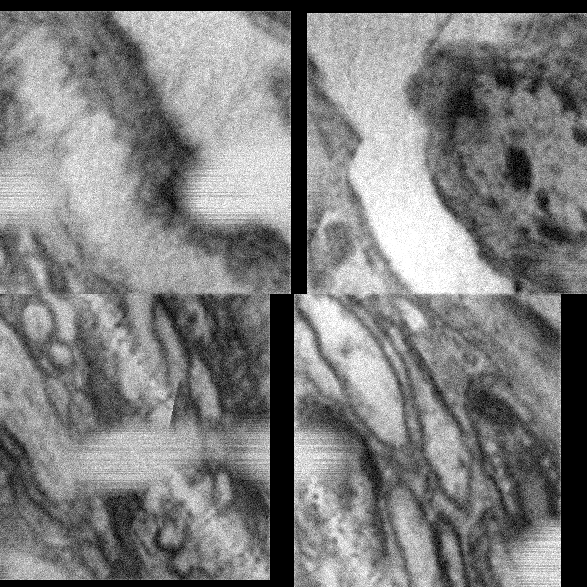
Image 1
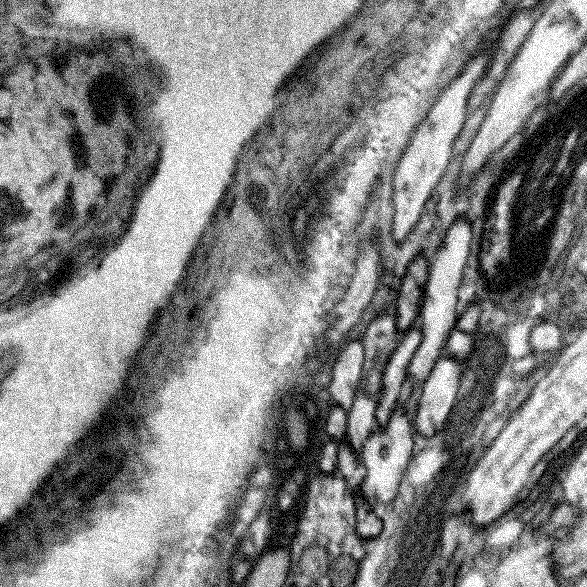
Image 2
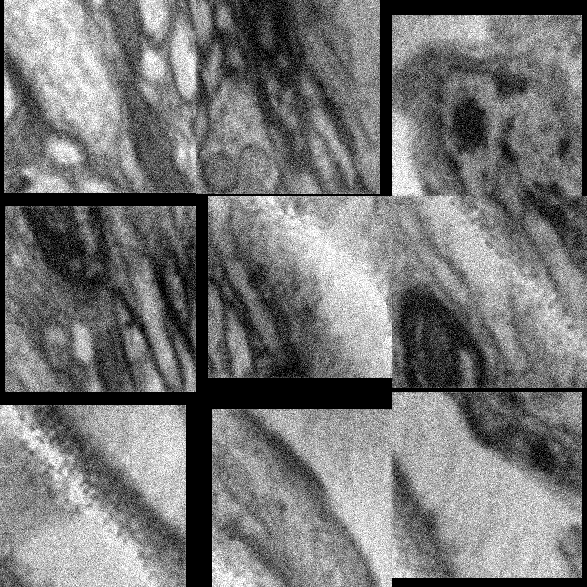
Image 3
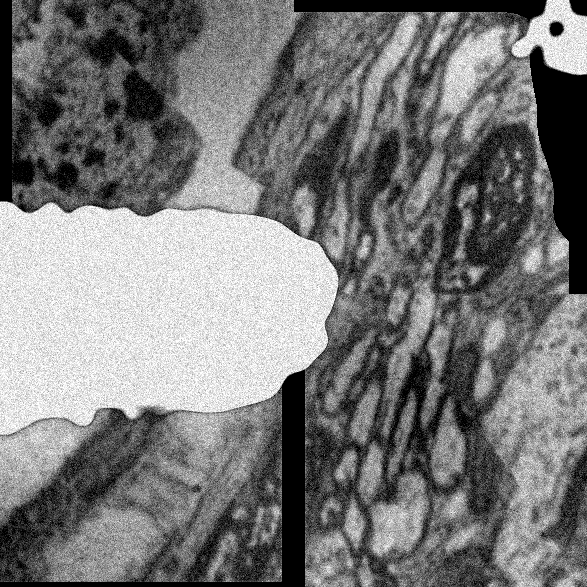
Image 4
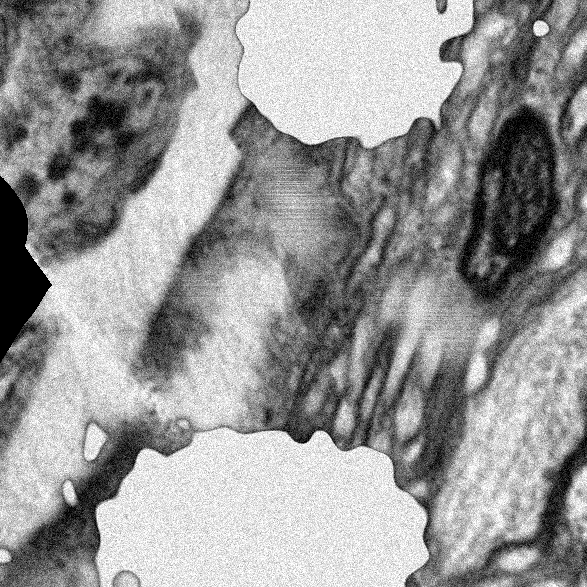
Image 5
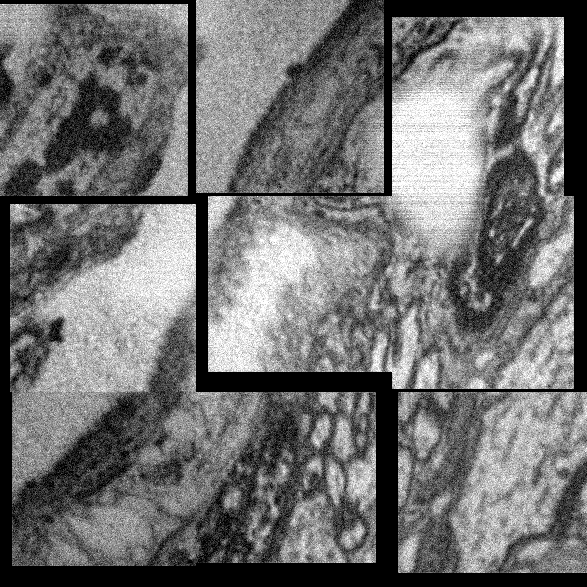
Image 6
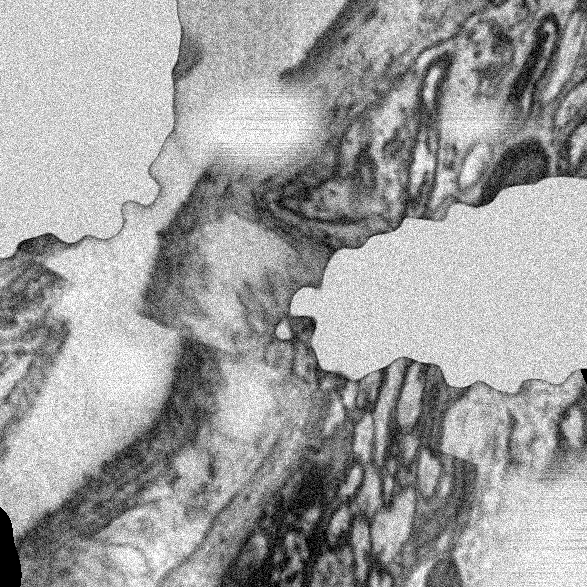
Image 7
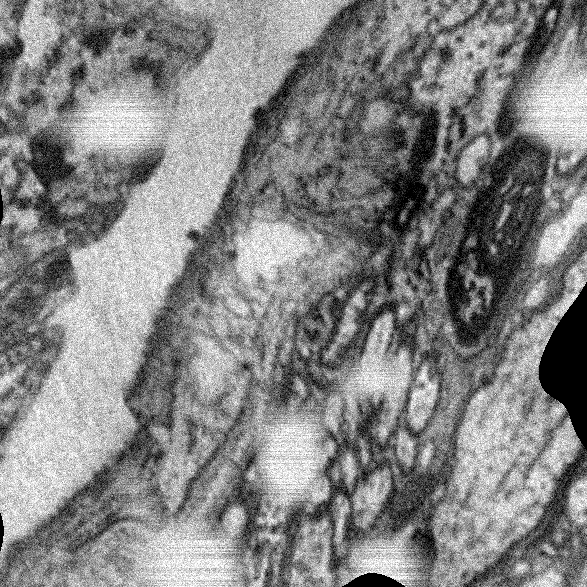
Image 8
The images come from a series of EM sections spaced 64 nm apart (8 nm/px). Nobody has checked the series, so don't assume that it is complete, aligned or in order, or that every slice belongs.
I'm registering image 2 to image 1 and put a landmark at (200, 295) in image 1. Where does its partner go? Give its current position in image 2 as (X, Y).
(373, 314)

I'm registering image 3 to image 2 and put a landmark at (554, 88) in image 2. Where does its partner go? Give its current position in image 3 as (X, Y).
(456, 286)

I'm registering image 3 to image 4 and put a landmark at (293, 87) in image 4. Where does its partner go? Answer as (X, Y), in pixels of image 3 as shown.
(317, 527)

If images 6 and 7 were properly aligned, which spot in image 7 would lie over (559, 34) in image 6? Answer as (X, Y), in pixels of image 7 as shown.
(568, 28)

